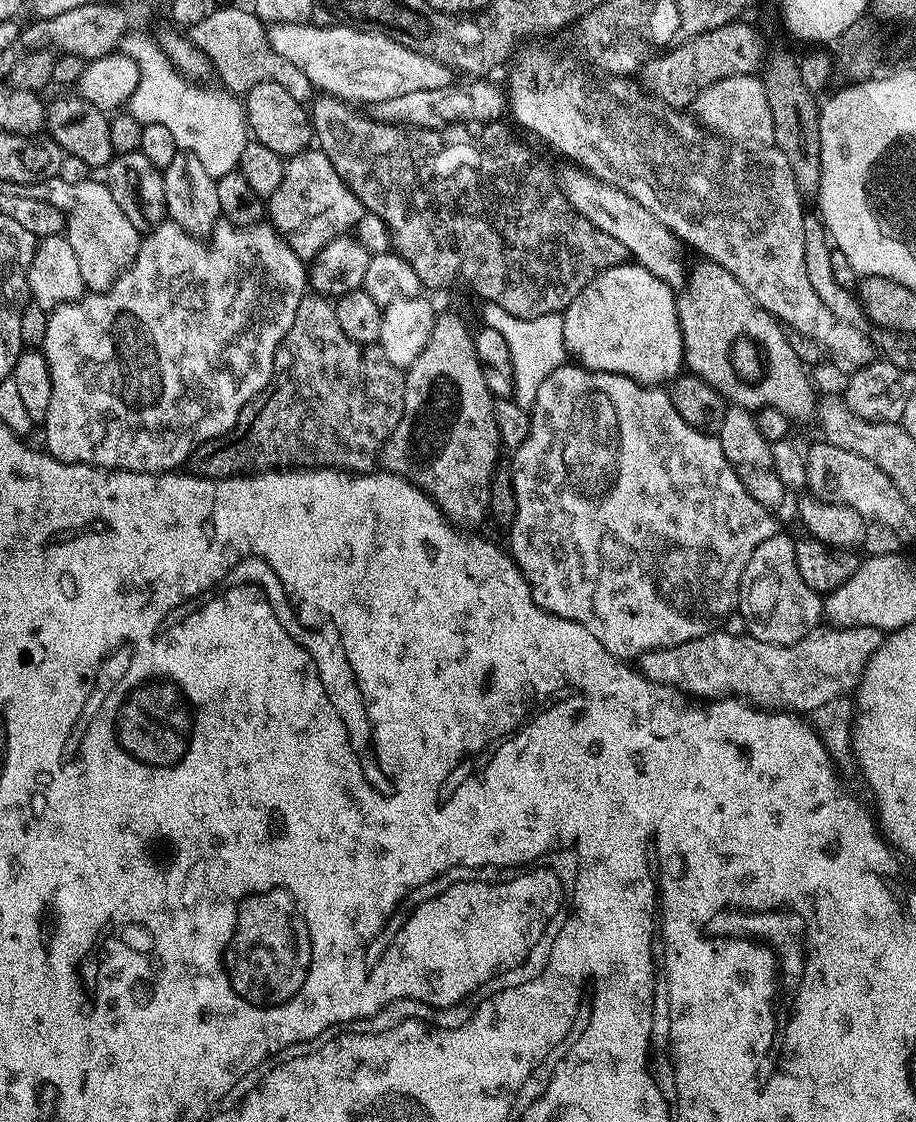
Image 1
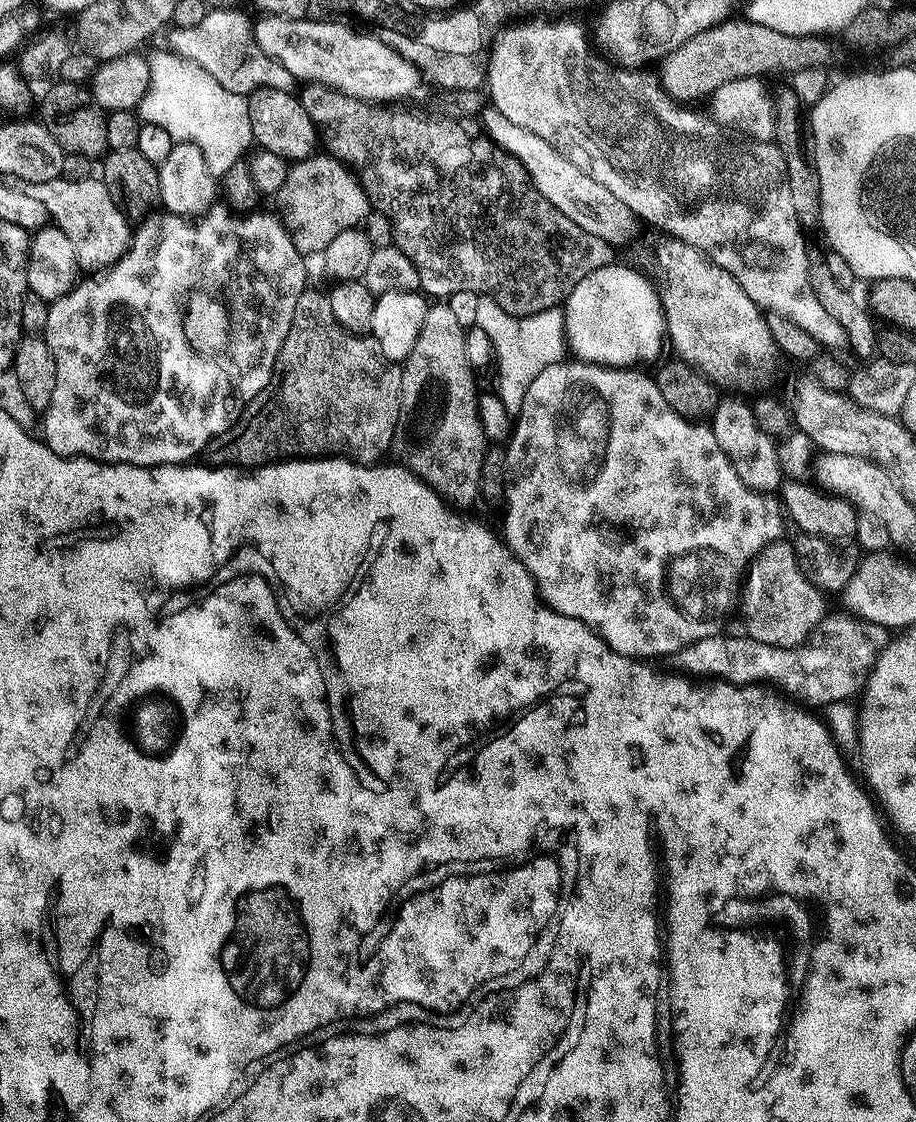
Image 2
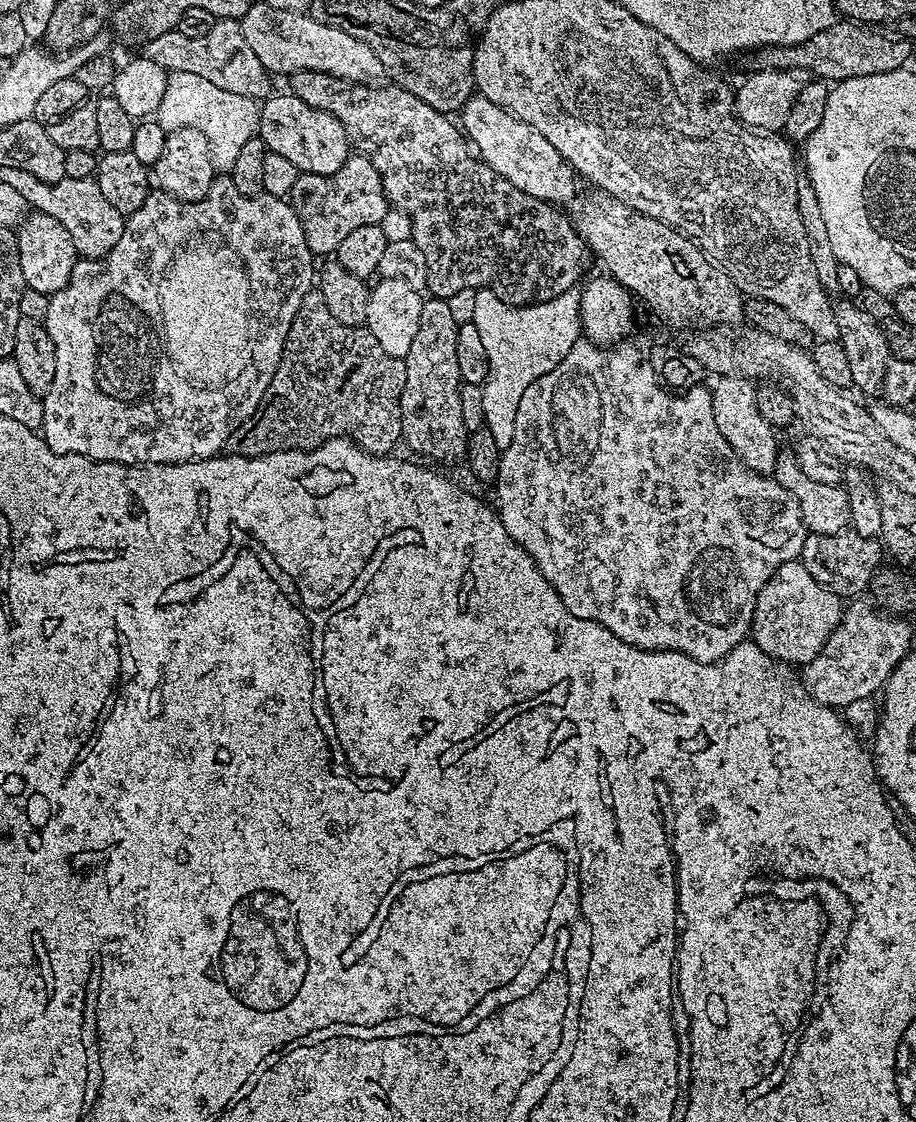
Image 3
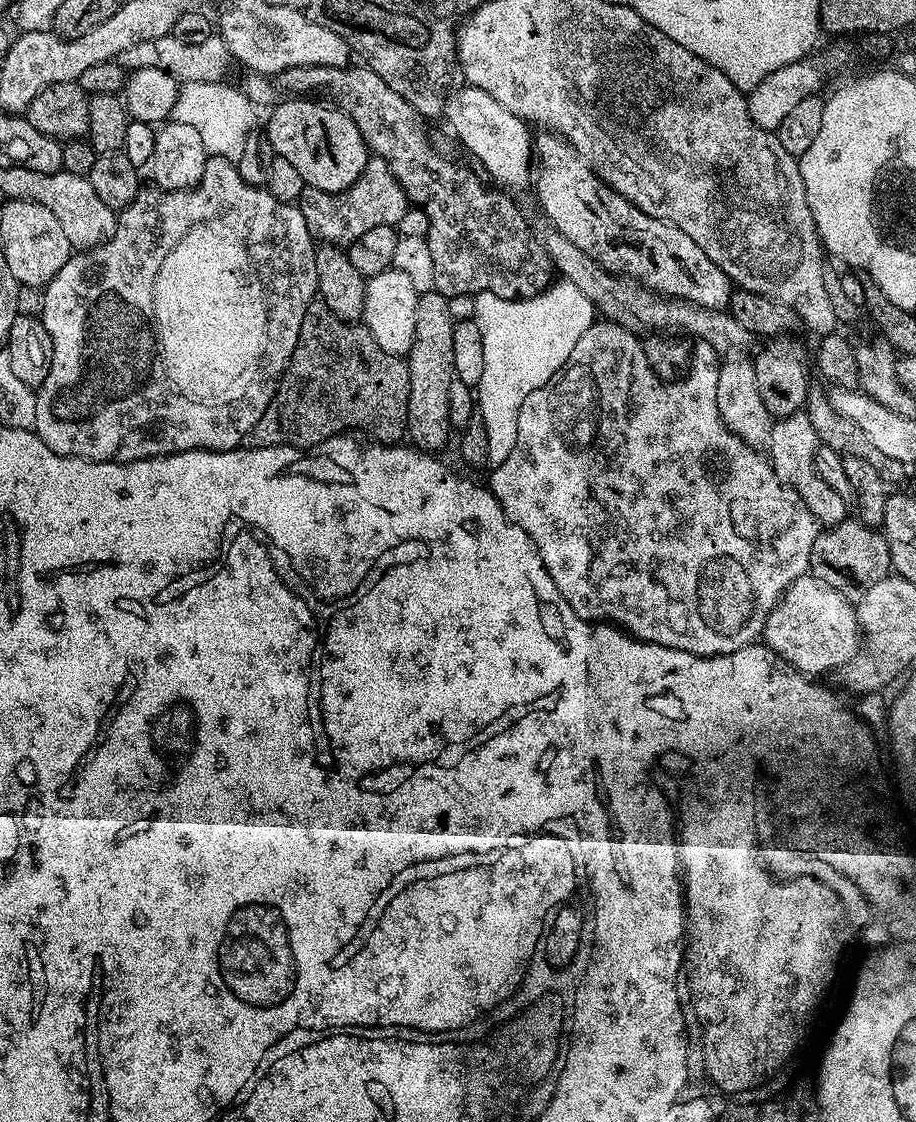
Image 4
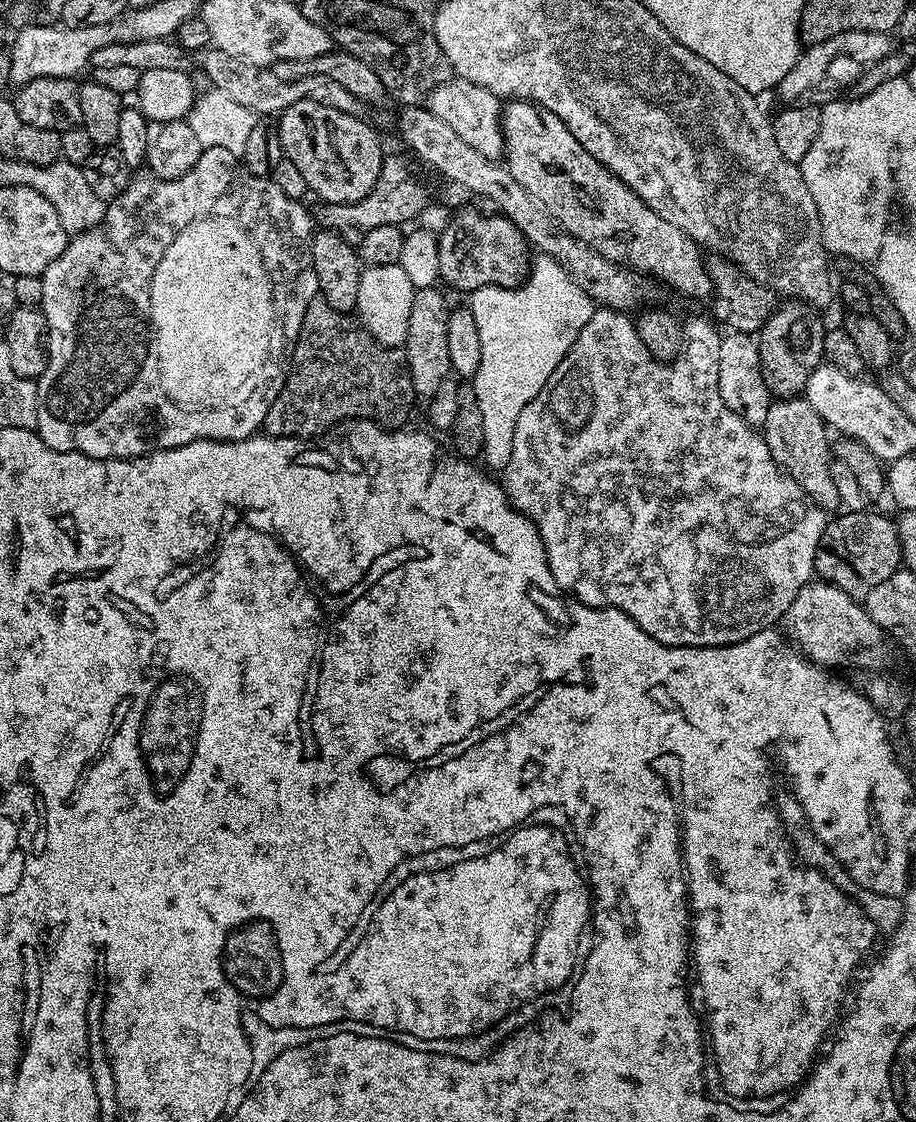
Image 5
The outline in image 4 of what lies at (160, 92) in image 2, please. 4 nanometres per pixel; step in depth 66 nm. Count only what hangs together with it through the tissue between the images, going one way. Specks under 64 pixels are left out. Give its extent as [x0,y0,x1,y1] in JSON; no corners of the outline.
[171,82,257,162]

